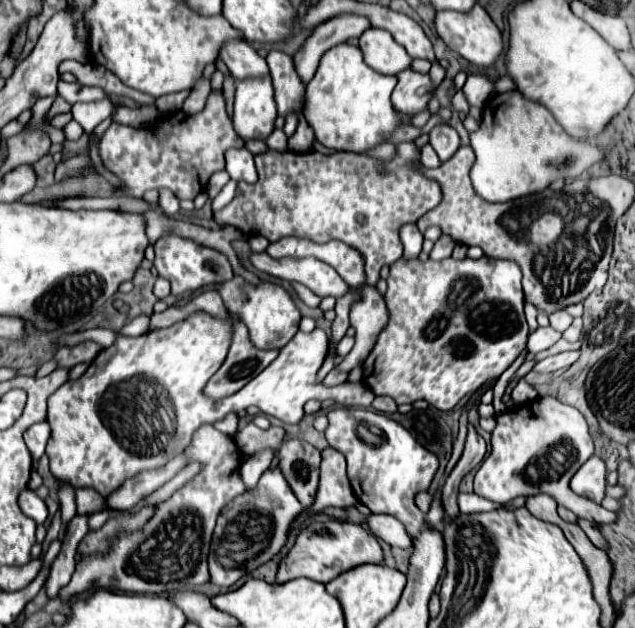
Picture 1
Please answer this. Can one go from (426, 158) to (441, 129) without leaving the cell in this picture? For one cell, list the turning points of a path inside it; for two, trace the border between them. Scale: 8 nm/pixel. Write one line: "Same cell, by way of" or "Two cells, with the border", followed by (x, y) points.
Two cells, with the border (429, 143), (435, 149), (435, 152), (439, 155), (439, 158), (441, 159), (442, 163)

